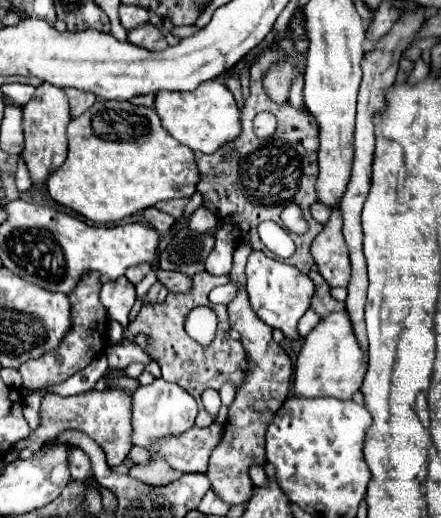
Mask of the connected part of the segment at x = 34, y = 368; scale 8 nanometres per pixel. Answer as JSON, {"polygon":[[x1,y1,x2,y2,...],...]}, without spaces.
{"polygon":[[84,275,84,279,80,279,78,287,76,287,76,291,72,291,72,295,68,295,70,305,72,305,72,327,70,327,68,335,64,337,64,343,60,343,58,349,54,349,52,353,44,353,38,359,28,359,26,363,22,363,18,367,18,371,22,375,22,385,26,389,42,391,50,385,64,383,74,373,86,369,90,365,90,361,94,361,94,357,98,359,102,355,102,351,106,351,108,313,106,313,104,305,100,303,100,287,102,287,102,283,100,283,100,279,96,279,96,275]]}

